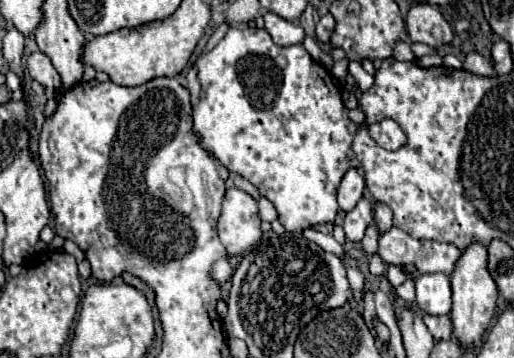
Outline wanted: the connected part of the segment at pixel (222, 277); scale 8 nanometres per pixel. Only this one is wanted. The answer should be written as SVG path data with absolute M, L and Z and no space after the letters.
M226 258L218 260L218 262L212 266L210 276L212 276L212 280L214 280L218 286L224 286L224 284L230 280L230 276L232 276L232 266L230 266L230 262L228 262Z

